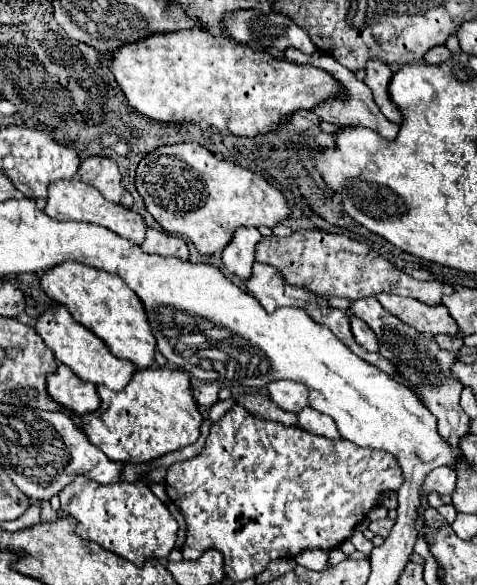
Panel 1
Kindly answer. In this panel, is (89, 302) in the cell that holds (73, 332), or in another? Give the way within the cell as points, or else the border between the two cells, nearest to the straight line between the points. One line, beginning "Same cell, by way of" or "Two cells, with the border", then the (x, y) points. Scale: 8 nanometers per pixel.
Two cells, with the border (55, 303), (67, 307), (77, 323), (80, 323), (84, 328), (89, 329), (91, 333), (97, 335), (115, 357), (120, 357), (133, 363), (136, 370)

